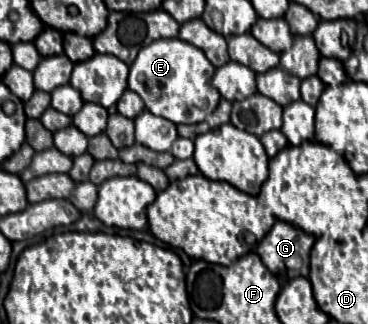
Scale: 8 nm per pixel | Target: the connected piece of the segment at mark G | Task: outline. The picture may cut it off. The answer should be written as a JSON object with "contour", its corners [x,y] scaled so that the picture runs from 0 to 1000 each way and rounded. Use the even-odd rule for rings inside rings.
{"contour":[[[753,682],[693,775],[753,867],[774,880],[802,855],[840,849],[840,775],[851,750],[851,725],[829,725],[829,713]]]}

